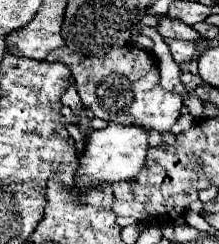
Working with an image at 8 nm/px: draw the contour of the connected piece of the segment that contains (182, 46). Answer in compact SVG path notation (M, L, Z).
M170 38L170 40L166 40L166 44L170 46L170 52L172 52L172 56L174 56L174 60L178 64L192 60L194 50L196 50L194 42L188 42L188 40L174 40L174 38Z

